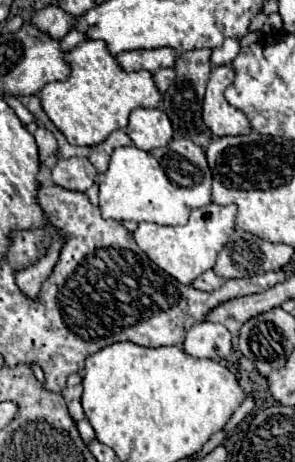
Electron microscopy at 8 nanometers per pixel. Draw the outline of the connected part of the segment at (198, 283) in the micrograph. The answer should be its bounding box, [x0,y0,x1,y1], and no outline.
[192,270,224,292]

